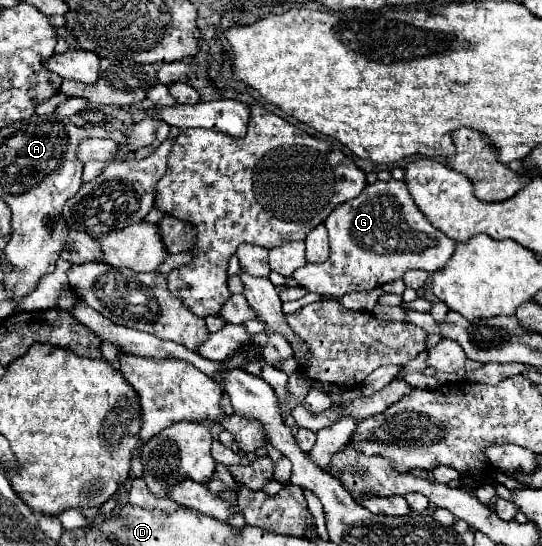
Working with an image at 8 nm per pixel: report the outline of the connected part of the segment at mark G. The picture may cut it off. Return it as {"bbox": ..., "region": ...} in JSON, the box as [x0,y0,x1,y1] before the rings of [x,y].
{"bbox":[294,181,456,297],"region":[[[376,181],[372,185],[366,185],[364,191],[354,197],[352,201],[340,203],[330,217],[324,221],[328,235],[330,235],[330,257],[328,261],[314,265],[306,263],[304,267],[296,269],[294,279],[300,287],[306,287],[312,293],[318,295],[332,295],[332,297],[344,297],[354,291],[370,291],[374,287],[380,287],[384,283],[400,279],[408,269],[424,269],[428,273],[438,271],[454,253],[456,241],[446,237],[442,231],[434,229],[428,219],[422,215],[422,211],[412,203],[412,197],[408,197],[408,189],[404,181]]]}

